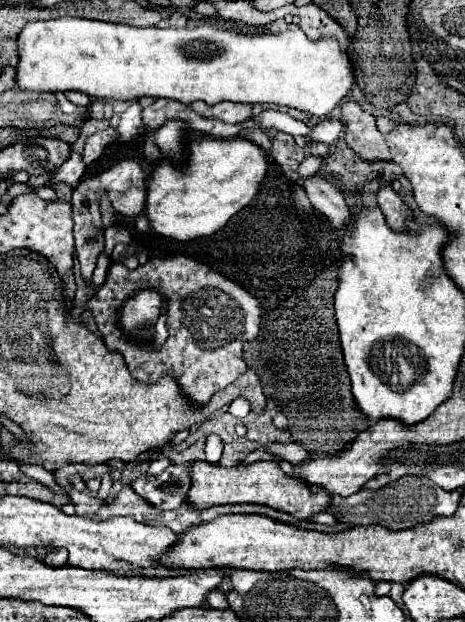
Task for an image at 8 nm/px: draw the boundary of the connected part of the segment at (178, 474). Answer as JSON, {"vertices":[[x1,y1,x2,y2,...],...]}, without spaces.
{"vertices":[[170,465,160,475,140,475,130,481,130,487,156,509,178,509,186,503,190,487,188,465]]}

